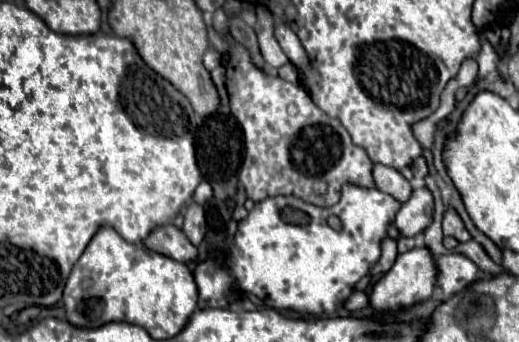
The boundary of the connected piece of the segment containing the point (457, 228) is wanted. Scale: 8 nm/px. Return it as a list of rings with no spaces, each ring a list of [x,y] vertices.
[[[453,208],[445,210],[445,218],[443,218],[443,234],[445,236],[453,236],[459,242],[467,242],[471,240],[471,234],[465,230],[459,214]]]

